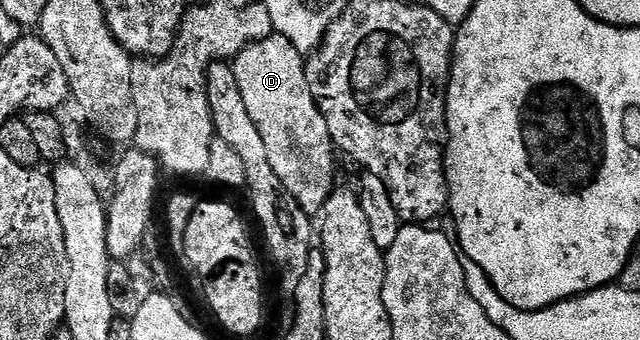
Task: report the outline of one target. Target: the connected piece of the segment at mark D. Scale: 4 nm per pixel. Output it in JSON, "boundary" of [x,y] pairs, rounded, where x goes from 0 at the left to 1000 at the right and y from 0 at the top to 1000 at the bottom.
{"boundary":[[[427,100],[408,124],[394,124],[383,147],[377,147],[377,159],[364,179],[364,197],[370,218],[370,253],[377,253],[377,291],[389,321],[389,338],[395,344],[402,385],[408,391],[414,441],[420,453],[420,479],[427,485],[433,524],[439,524],[445,559],[452,559],[452,571],[464,582],[470,618],[477,618],[480,635],[497,638],[505,621],[508,594],[527,553],[523,541],[527,438],[480,238],[475,156],[467,153],[464,135],[452,124],[452,112]]]}

